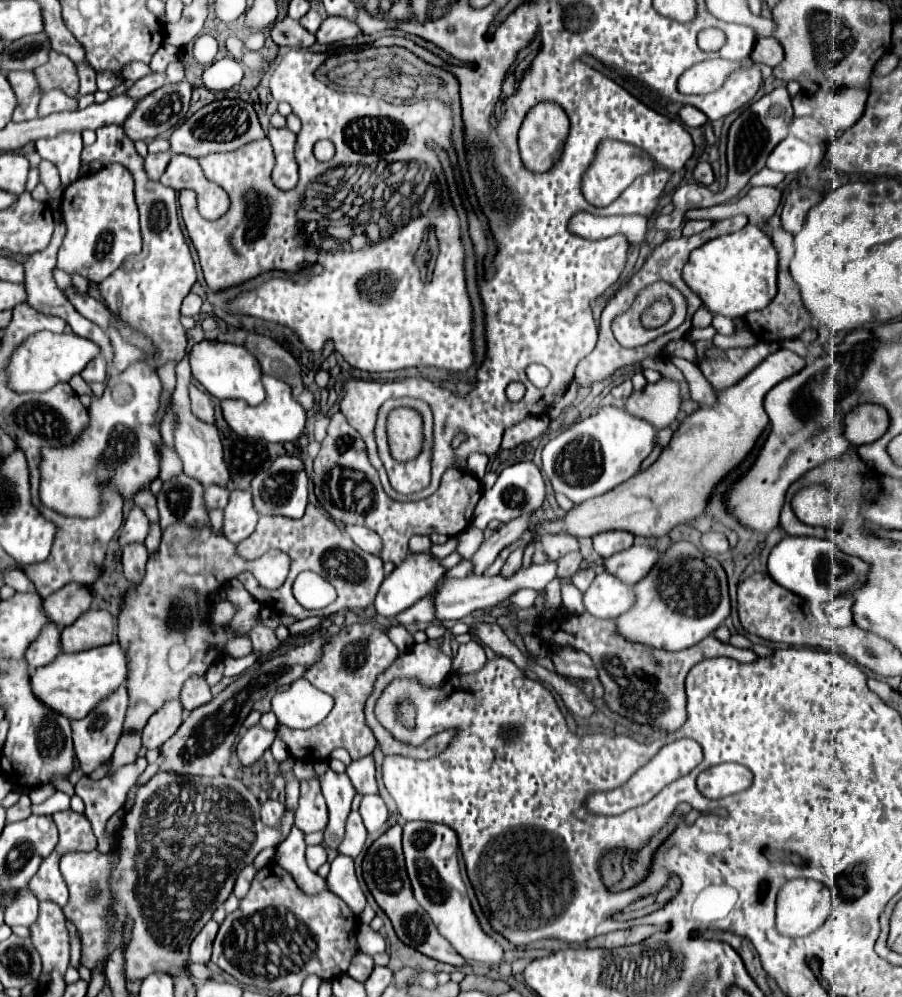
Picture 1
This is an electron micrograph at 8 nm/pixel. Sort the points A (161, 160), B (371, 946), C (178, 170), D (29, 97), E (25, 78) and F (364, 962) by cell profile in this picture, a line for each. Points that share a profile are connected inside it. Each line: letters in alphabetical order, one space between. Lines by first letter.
A
B
C
D E
F

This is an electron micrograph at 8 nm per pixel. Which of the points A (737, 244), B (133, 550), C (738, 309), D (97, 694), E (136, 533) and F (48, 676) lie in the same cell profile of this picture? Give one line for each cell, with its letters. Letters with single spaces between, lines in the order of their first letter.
A C
B
D F
E

